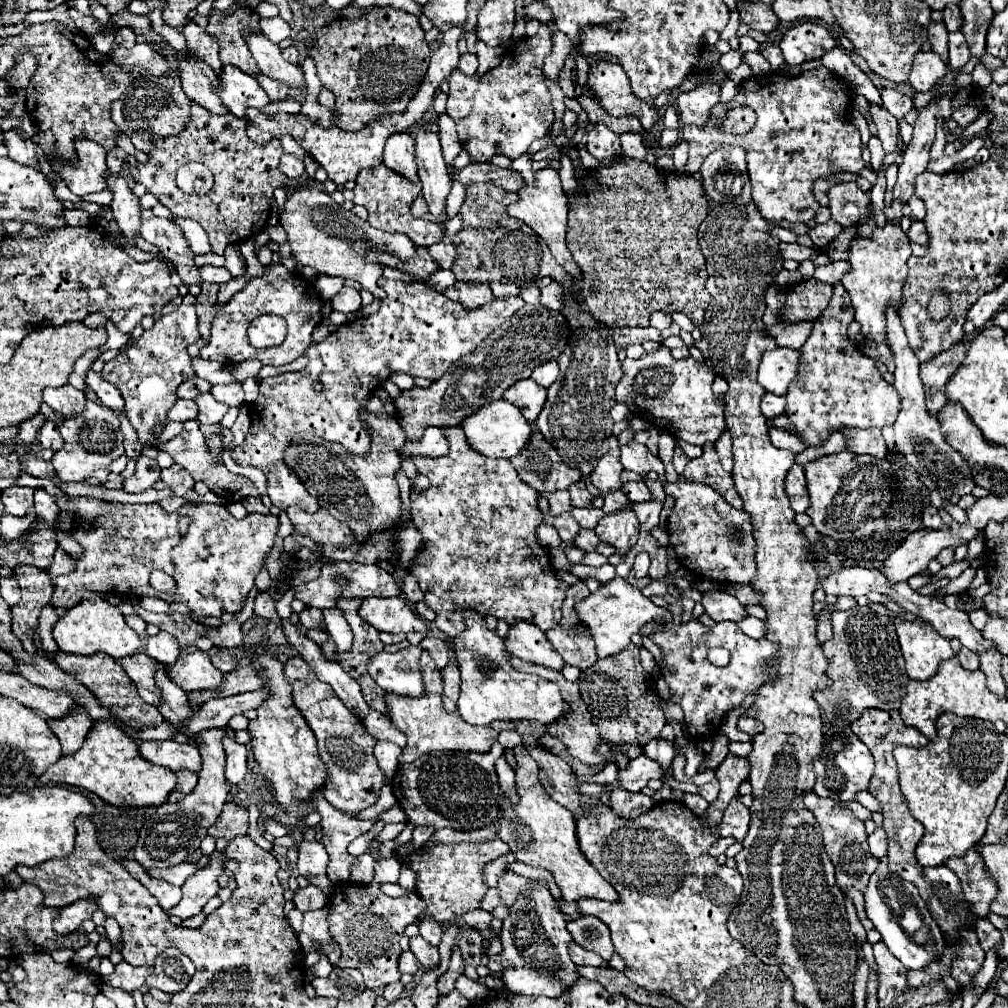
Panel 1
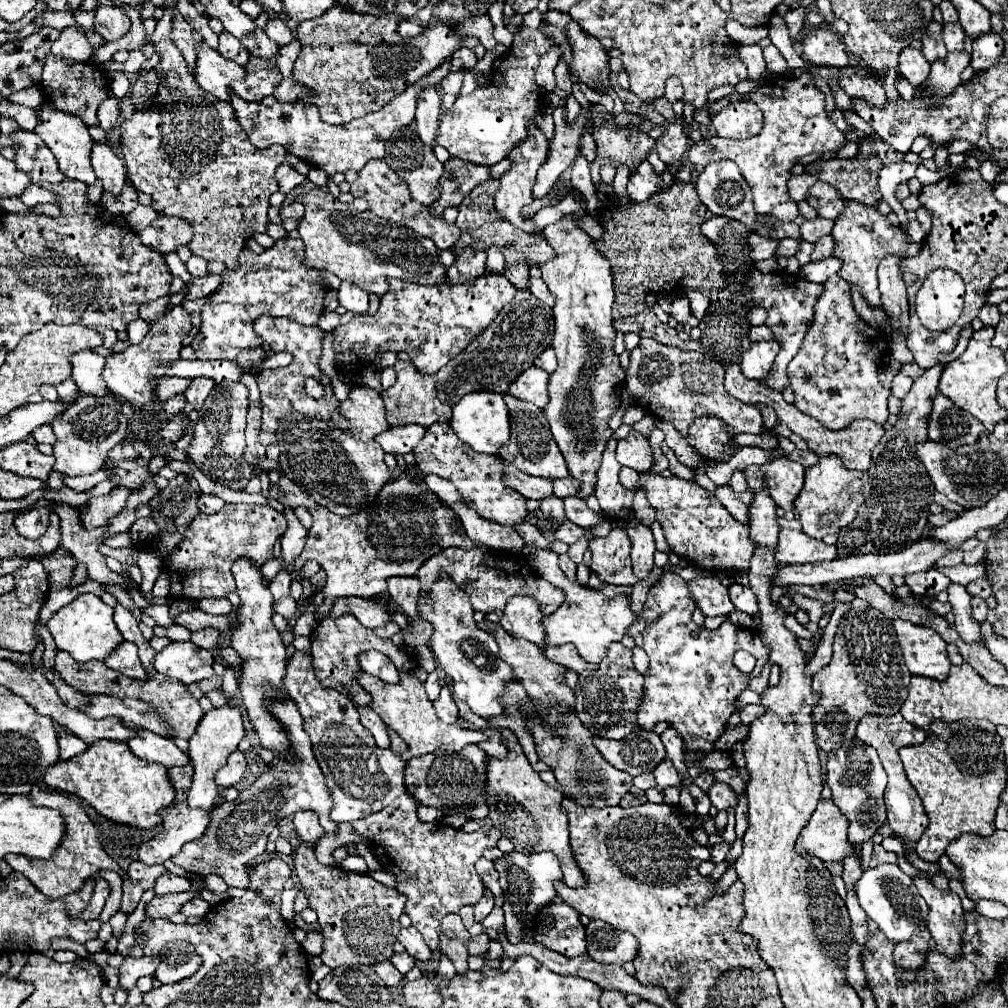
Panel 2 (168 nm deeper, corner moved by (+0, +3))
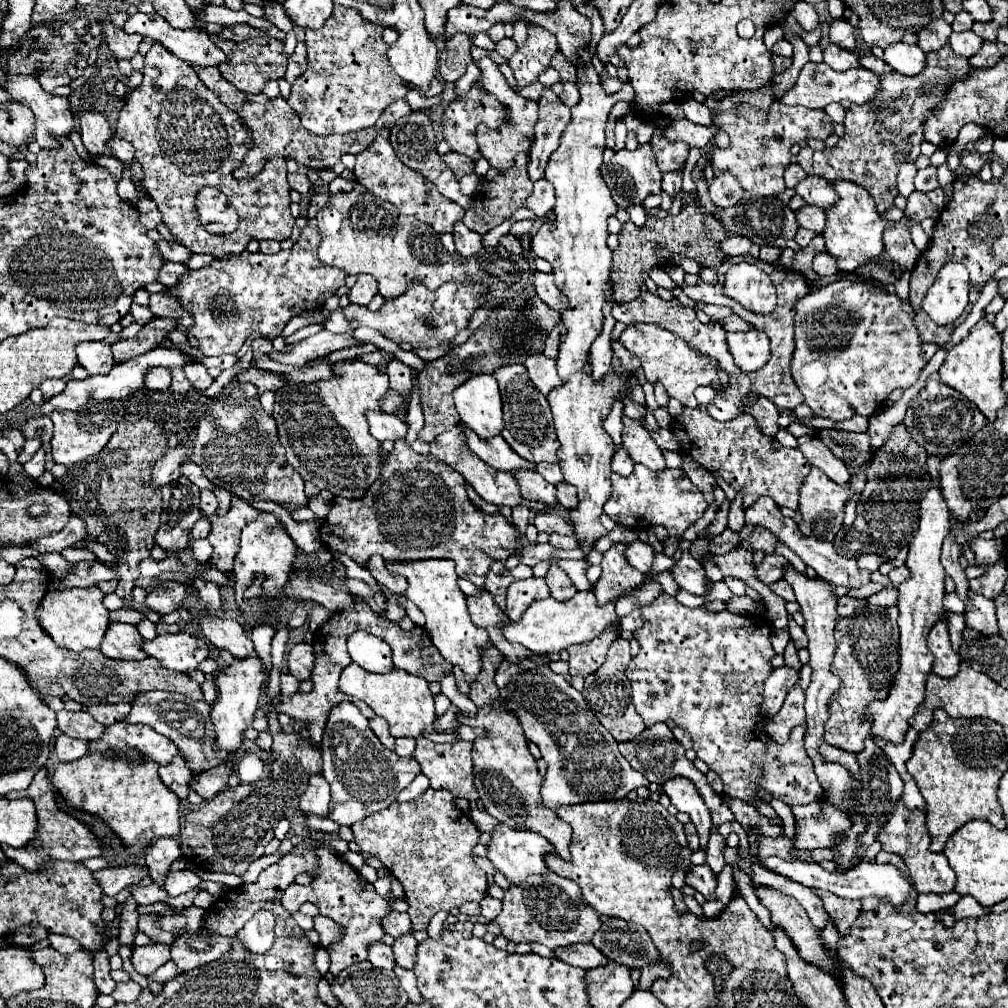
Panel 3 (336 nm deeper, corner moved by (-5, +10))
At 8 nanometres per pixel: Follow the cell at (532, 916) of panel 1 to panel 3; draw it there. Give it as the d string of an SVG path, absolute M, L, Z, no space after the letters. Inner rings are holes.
M503 823L493 831L493 837L489 843L489 859L493 861L497 871L501 871L507 877L507 881L513 885L519 885L533 873L545 875L547 873L545 857L551 853L555 853L555 847L551 847L551 843L541 835L533 831L515 831L511 827L503 827Z

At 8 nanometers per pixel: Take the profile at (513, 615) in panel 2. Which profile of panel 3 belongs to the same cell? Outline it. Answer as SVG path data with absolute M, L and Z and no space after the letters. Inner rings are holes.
M527 579L527 581L513 581L507 589L507 615L511 621L519 621L523 611L533 603L533 601L539 601L539 599L545 599L543 593L545 589L539 589L537 583L541 583L545 587L545 581L543 579Z

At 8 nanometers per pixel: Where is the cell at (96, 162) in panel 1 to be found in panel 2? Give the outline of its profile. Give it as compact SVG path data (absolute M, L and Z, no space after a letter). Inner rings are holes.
M42 102L36 108L36 114L38 114L38 124L34 128L34 134L38 134L42 138L42 142L46 142L46 146L52 150L52 154L58 160L58 168L62 170L62 174L68 176L68 178L80 180L80 182L84 182L88 186L94 184L96 176L94 176L92 164L90 164L90 150L92 150L94 142L92 142L92 138L88 134L86 124L78 116L66 114L62 110L58 110L56 106L50 106L48 102Z

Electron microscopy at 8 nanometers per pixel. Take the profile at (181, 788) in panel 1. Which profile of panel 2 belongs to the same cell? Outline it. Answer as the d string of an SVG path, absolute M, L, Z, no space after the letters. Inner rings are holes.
M186 764L186 766L180 766L180 768L170 768L168 770L168 778L176 790L176 802L182 802L186 800L186 792L190 790L190 784L192 784L192 764Z

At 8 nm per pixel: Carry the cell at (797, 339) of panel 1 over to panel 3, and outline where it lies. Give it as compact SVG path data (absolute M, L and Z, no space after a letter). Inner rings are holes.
M729 315L727 319L723 319L723 329L725 331L749 331L755 329L751 323L743 321L739 315Z

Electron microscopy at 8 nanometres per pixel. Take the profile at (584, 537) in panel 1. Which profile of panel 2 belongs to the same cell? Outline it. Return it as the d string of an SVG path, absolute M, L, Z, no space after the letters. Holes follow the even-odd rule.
M562 522L562 526L558 526L554 530L554 538L560 540L560 542L566 542L566 544L574 544L580 536L584 536L588 530L572 524L572 522Z

